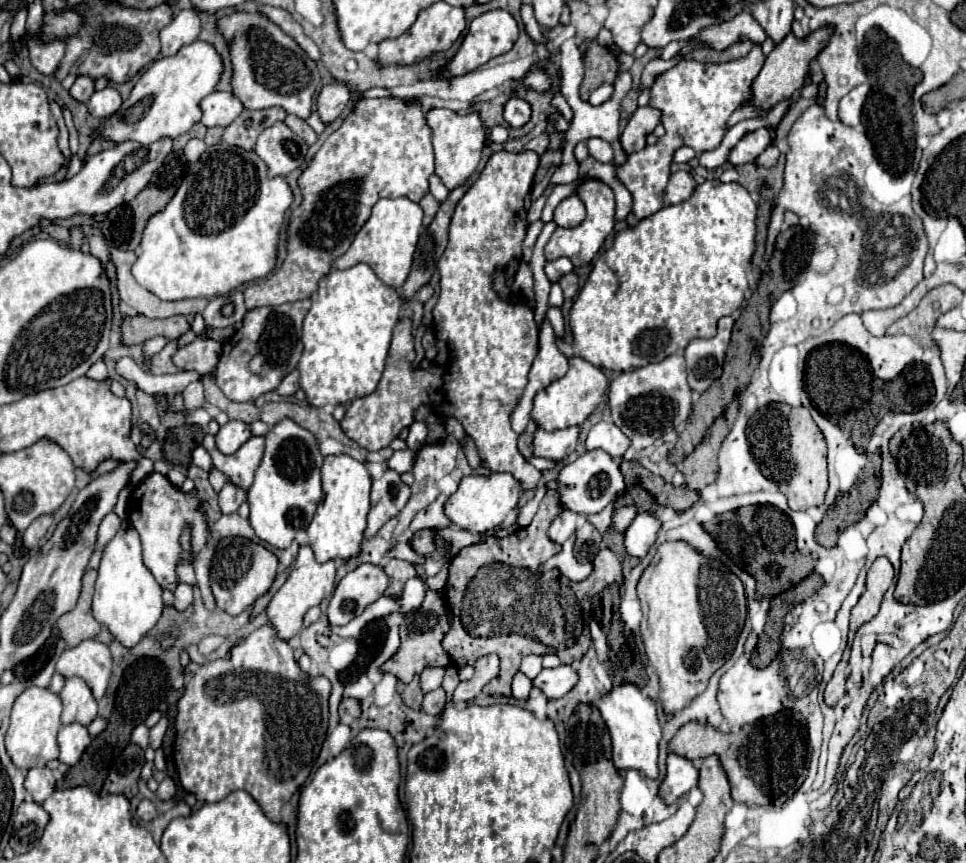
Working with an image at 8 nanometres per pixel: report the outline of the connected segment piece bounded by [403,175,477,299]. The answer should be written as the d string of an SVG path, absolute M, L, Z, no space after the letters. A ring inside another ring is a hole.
M473 175L471 179L467 179L463 185L455 187L449 197L441 203L435 219L431 221L431 225L427 227L427 231L421 233L419 237L419 243L417 243L417 251L415 251L415 257L413 257L413 267L411 267L411 273L403 285L403 297L405 299L411 299L415 297L415 293L425 285L429 283L435 267L437 267L437 261L441 259L445 247L447 247L447 241L449 241L449 223L451 223L451 217L453 217L453 211L455 211L455 205L457 201L465 195L465 191L469 189L469 185L473 183L477 175Z

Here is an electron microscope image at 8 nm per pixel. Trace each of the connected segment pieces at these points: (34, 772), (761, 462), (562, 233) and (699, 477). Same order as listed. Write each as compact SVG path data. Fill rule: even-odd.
M49 767L29 769L25 777L25 789L33 797L33 801L43 803L55 791L55 775Z
M785 403L761 407L749 419L747 441L761 473L779 485L793 511L805 511L823 503L827 491L827 447L823 433L805 407L791 407Z
M587 179L581 185L581 189L577 189L577 197L587 207L587 219L579 227L572 229L557 227L557 231L553 233L553 237L549 239L549 243L545 247L547 261L555 261L557 257L569 257L575 267L583 267L595 257L595 253L603 245L605 237L613 231L613 225L615 225L615 199L613 199L613 191L605 183L601 183L597 179Z
M725 417L715 419L711 429L707 431L707 439L703 439L691 455L683 461L683 475L689 489L703 489L705 485L713 483L717 479L717 451L723 443L723 439L729 433L729 425Z

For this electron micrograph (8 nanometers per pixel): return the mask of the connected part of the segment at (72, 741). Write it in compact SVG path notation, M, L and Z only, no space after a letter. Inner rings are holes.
M71 723L71 725L61 727L57 743L59 743L59 749L61 749L59 751L59 761L67 763L67 765L75 765L79 761L81 753L89 747L91 735L89 735L85 725Z

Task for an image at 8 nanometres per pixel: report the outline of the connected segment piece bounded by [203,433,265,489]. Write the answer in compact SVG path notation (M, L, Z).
M205 435L203 445L207 447L207 451L211 453L213 465L217 469L221 469L229 481L241 485L243 489L249 489L249 485L253 483L253 475L261 463L263 457L263 445L265 445L265 437L251 437L247 443L243 443L243 447L233 453L233 455L223 455L215 449L215 441L213 435Z

